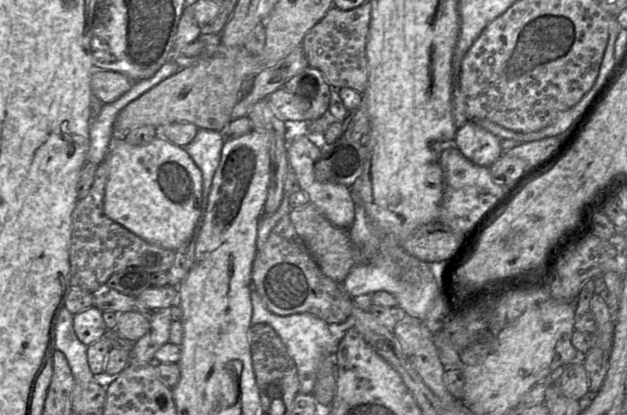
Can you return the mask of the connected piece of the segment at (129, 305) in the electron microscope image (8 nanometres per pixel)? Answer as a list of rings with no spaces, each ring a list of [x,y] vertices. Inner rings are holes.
[[[102,285],[96,291],[92,292],[93,307],[102,312],[112,311],[114,313],[140,312],[150,317],[154,311],[148,310],[137,297],[127,296],[117,292],[114,289]]]

